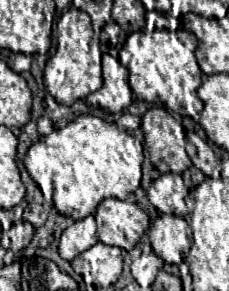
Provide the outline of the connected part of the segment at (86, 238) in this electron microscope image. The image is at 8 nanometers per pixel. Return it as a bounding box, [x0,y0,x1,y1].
[58,216,98,260]

